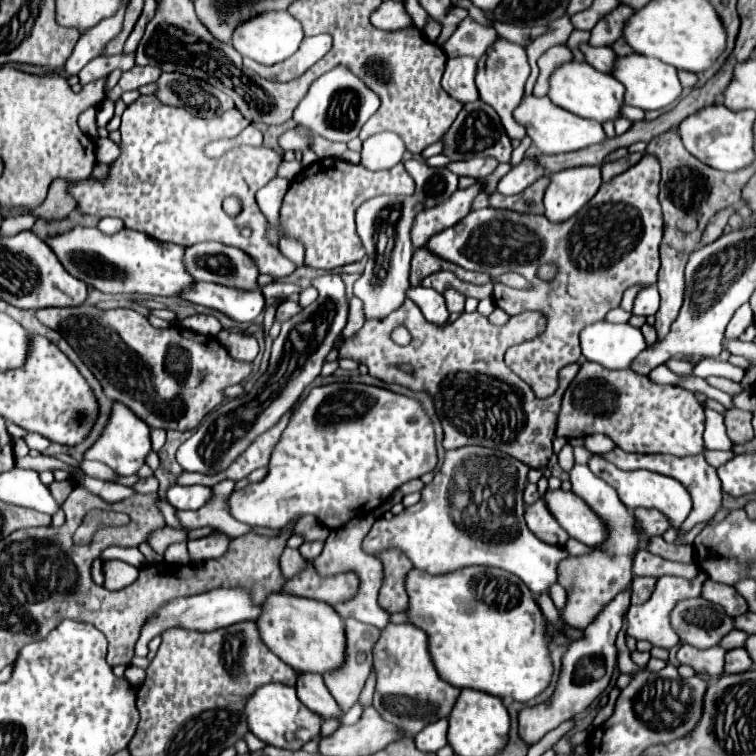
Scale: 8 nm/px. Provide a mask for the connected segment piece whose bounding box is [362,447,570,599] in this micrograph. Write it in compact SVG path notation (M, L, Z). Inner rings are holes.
M460 447L454 451L446 451L444 465L436 471L432 483L424 485L422 497L416 505L406 507L400 515L394 515L388 519L376 519L370 533L362 541L362 551L368 555L378 557L384 551L400 551L406 555L416 569L428 571L432 575L452 573L462 567L470 565L486 565L486 567L498 567L504 569L516 577L520 577L526 587L534 593L538 599L544 593L550 593L550 587L558 583L558 565L562 559L568 559L570 553L564 547L554 547L544 541L540 541L524 523L522 517L522 493L526 487L526 473L528 465L522 461L488 447ZM450 481L454 481L452 489L452 517L450 517Z

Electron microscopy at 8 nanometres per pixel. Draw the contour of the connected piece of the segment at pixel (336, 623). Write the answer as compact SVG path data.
M272 593L256 623L266 647L300 673L324 675L342 669L346 663L344 619L338 617L334 607L322 601Z

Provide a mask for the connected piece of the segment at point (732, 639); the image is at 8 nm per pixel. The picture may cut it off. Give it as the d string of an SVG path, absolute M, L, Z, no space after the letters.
M734 629L734 631L730 631L730 633L720 641L720 647L724 647L724 649L744 647L744 645L746 645L746 639L748 639L746 633L742 633L740 629Z

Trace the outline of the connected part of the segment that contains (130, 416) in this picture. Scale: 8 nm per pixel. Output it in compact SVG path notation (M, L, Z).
M116 403L114 411L112 411L112 419L106 427L106 431L102 433L102 437L84 453L84 459L92 459L92 461L100 461L108 467L112 467L118 475L136 475L138 469L146 463L148 453L152 451L152 443L150 443L150 427L136 417L134 413L130 413L130 409L126 409L126 405Z

